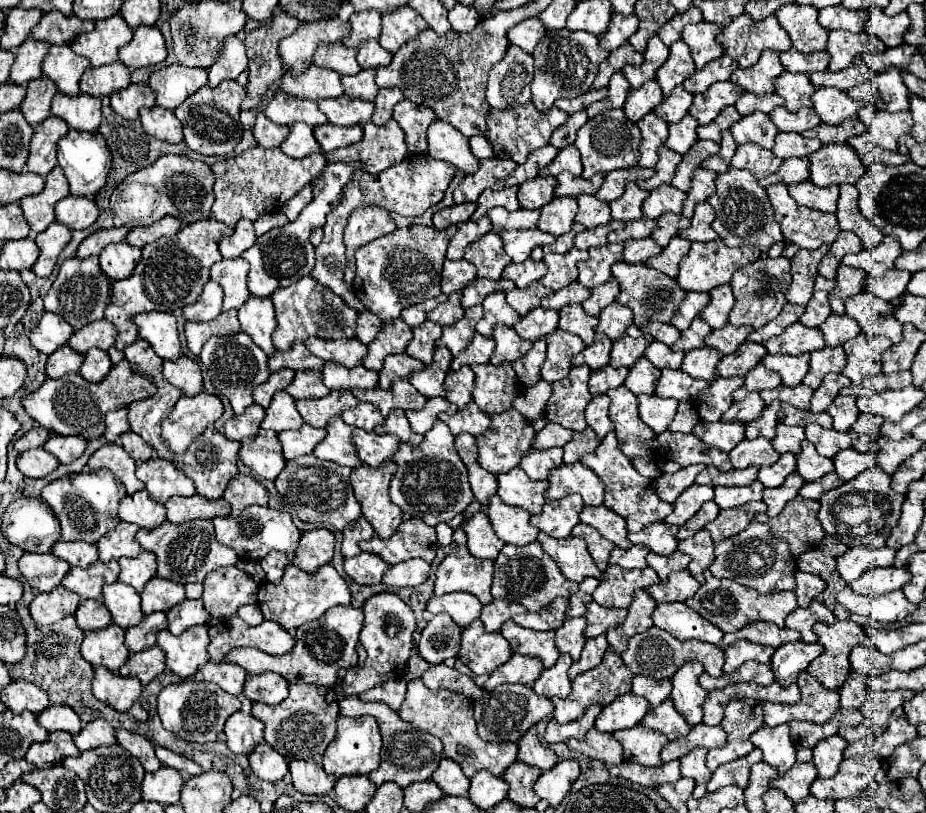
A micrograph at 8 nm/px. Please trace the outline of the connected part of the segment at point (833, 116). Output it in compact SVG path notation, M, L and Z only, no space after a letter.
M820 87L812 93L812 103L816 113L824 123L840 125L844 119L852 119L862 109L862 101L850 99L844 91L836 87Z

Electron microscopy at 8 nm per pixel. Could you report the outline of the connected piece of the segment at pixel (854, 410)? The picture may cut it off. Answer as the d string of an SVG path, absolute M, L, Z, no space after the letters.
M838 395L832 405L828 405L826 409L832 419L834 419L834 429L836 431L848 431L852 427L852 423L858 417L858 407L856 407L856 397L854 395Z

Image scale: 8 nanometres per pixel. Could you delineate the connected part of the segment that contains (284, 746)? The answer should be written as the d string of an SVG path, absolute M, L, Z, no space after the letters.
M296 683L296 685L290 685L288 699L284 699L278 705L254 703L252 715L266 725L264 729L266 743L272 745L284 759L312 759L316 755L322 755L336 737L338 701L332 689Z

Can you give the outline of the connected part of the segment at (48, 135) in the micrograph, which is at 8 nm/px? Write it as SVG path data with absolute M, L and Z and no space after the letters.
M48 117L34 129L34 137L30 141L30 155L28 155L28 171L46 177L50 169L56 165L56 141L64 137L68 125L60 117Z

